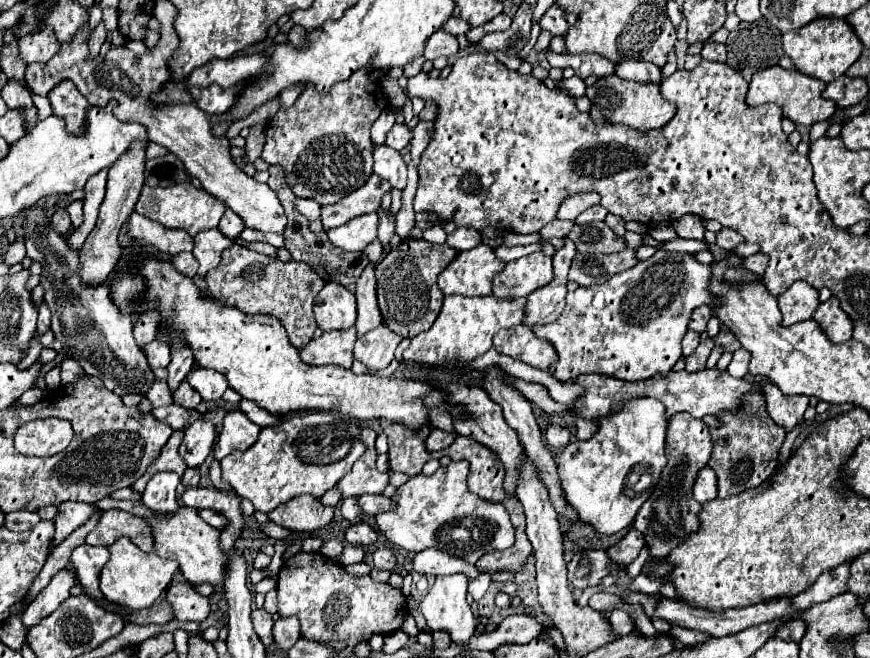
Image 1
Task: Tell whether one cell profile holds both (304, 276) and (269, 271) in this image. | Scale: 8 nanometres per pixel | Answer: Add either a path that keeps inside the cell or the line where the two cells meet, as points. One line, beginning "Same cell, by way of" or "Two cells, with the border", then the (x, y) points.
Same cell, by way of (292, 278)

